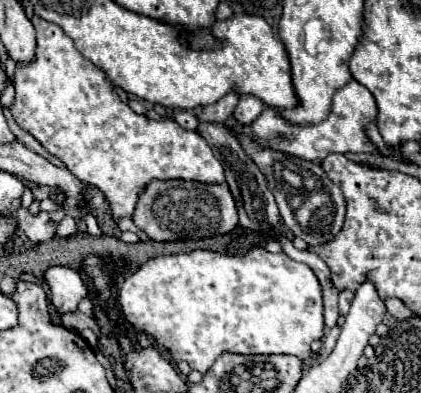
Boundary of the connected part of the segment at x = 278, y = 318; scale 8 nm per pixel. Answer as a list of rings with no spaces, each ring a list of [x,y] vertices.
[[[255,247],[243,255],[197,249],[191,253],[155,257],[121,283],[117,303],[135,329],[169,349],[173,361],[185,361],[203,375],[225,351],[239,355],[283,353],[307,361],[311,357],[311,343],[321,339],[325,329],[321,285],[315,273],[305,263],[293,261],[285,253],[269,253],[263,247]]]

